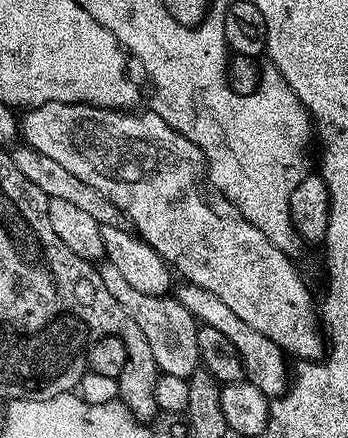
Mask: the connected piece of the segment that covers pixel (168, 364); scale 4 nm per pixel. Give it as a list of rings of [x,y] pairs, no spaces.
[[[106,261],[99,264],[98,274],[106,289],[110,289],[110,297],[114,297],[114,301],[118,301],[119,305],[130,313],[135,324],[142,329],[159,370],[163,374],[173,374],[174,377],[185,380],[193,375],[198,370],[200,355],[196,337],[198,323],[189,311],[176,298],[167,294],[151,296],[134,289],[126,281],[126,277],[122,277],[122,273],[118,273],[118,269],[114,269],[114,265]]]

